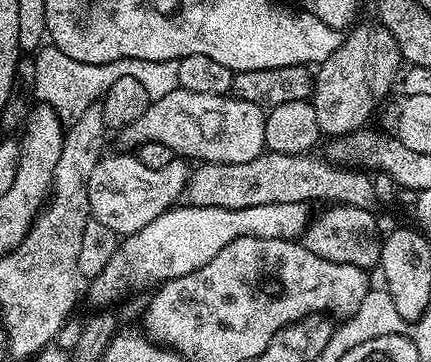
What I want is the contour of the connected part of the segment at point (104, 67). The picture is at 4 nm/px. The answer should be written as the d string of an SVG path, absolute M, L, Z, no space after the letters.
M42 46L36 49L33 58L33 92L37 95L36 99L42 104L51 106L65 122L84 117L81 115L92 104L94 107L100 101L111 86L111 82L115 82L115 78L130 75L128 63L88 64L87 62L75 62L75 58L67 58L67 54L63 54L63 50L52 46Z

